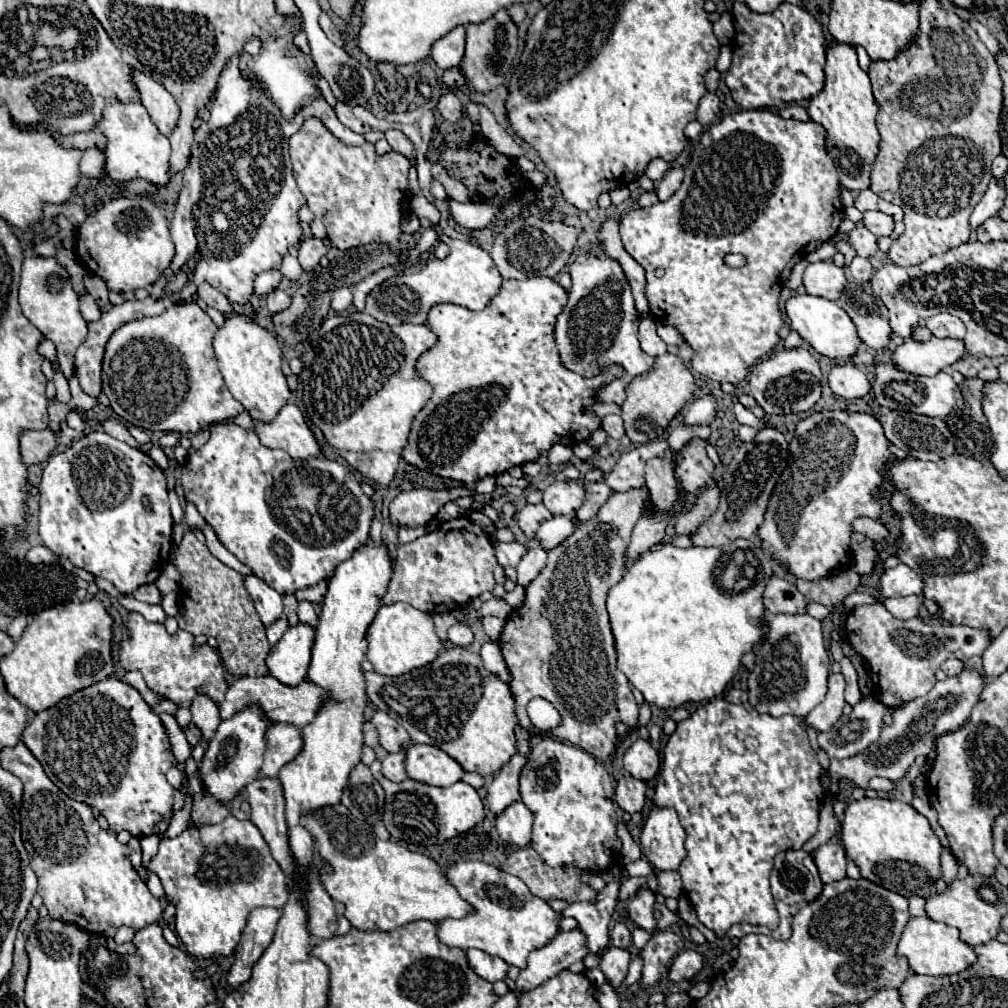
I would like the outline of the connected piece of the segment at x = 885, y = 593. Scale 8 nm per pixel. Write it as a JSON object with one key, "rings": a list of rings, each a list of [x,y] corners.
{"rings":[[[900,564],[892,570],[884,570],[878,582],[876,600],[884,602],[888,598],[900,598],[900,596],[910,596],[910,594],[920,594],[920,592],[922,592],[920,578],[912,570],[908,570],[908,566]]]}

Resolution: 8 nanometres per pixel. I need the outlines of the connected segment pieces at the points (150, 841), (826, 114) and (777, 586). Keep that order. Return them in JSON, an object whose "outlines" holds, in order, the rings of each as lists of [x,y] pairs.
{"outlines":[[[[154,834],[152,836],[144,836],[140,840],[140,846],[142,846],[142,868],[146,868],[150,858],[158,852],[158,842],[160,842],[160,838],[154,836]]],[[[838,42],[826,48],[824,74],[826,74],[824,88],[810,100],[808,114],[814,122],[820,122],[826,128],[826,150],[828,150],[830,158],[834,160],[836,168],[838,168],[840,184],[848,190],[864,190],[864,188],[870,186],[870,166],[872,166],[872,162],[878,154],[878,142],[880,142],[880,134],[878,134],[878,128],[876,128],[876,122],[874,122],[874,118],[878,114],[878,106],[876,106],[874,96],[872,96],[870,78],[858,66],[854,48],[850,44],[838,44]]],[[[772,576],[764,590],[764,606],[770,614],[802,614],[806,600],[802,600],[802,594],[792,582]]]]}

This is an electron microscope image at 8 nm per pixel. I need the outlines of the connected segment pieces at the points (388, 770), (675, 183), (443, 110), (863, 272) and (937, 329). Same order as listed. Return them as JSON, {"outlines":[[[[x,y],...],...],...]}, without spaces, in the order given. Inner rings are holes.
{"outlines":[[[[404,750],[398,752],[398,754],[388,754],[384,760],[382,760],[382,776],[388,778],[390,782],[402,782],[406,780],[406,770],[404,770]]],[[[680,166],[670,168],[670,170],[664,174],[664,178],[662,178],[662,182],[658,184],[658,188],[656,188],[658,200],[668,200],[668,198],[680,188],[682,180],[684,180],[684,170],[682,170]]],[[[450,92],[450,94],[444,94],[442,98],[440,98],[440,102],[438,102],[438,112],[440,112],[440,116],[444,118],[444,120],[448,120],[448,122],[458,122],[460,118],[462,118],[462,104],[460,104],[460,100]]],[[[856,256],[852,262],[850,262],[850,274],[854,276],[856,282],[868,282],[870,276],[872,276],[872,266],[870,266],[870,260],[868,258],[860,258]]],[[[940,312],[928,318],[926,328],[930,328],[930,332],[936,338],[964,338],[964,332],[966,332],[962,320],[948,312]]]]}

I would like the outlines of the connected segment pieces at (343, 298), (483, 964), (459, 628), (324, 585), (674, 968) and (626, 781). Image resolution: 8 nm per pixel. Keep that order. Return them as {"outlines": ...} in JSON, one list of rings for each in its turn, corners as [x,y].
{"outlines":[[[[338,288],[332,294],[332,310],[334,312],[344,312],[352,306],[352,292],[350,288]]],[[[468,950],[466,952],[466,958],[468,958],[468,964],[470,968],[484,980],[488,982],[496,982],[496,980],[504,980],[506,978],[506,972],[508,972],[508,964],[502,960],[502,958],[496,958],[496,956],[488,956],[484,954],[482,950]]],[[[458,620],[454,626],[450,626],[448,630],[448,640],[452,642],[452,646],[470,646],[472,644],[472,630],[468,624],[464,624],[462,620]]],[[[328,578],[320,580],[318,584],[314,584],[314,586],[310,586],[310,588],[298,590],[298,592],[296,592],[296,600],[298,600],[298,602],[302,602],[302,600],[308,600],[308,602],[316,604],[316,602],[322,602],[322,600],[324,600],[324,596],[326,596],[326,590],[328,590]]],[[[684,950],[680,952],[674,960],[672,966],[668,968],[668,980],[670,982],[682,982],[682,980],[690,980],[696,972],[700,972],[703,968],[703,957],[694,952],[694,950]]],[[[624,774],[616,784],[616,804],[628,814],[636,814],[642,810],[644,802],[646,802],[646,784],[642,780],[632,778],[630,774]]]]}

